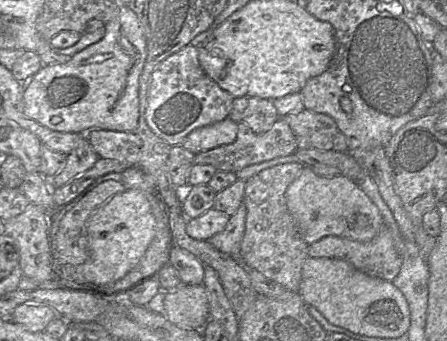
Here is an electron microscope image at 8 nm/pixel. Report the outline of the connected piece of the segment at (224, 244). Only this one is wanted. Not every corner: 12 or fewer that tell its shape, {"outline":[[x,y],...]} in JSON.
{"outline":[[242,203],[225,229],[208,241],[223,253],[239,256],[247,210]]}

